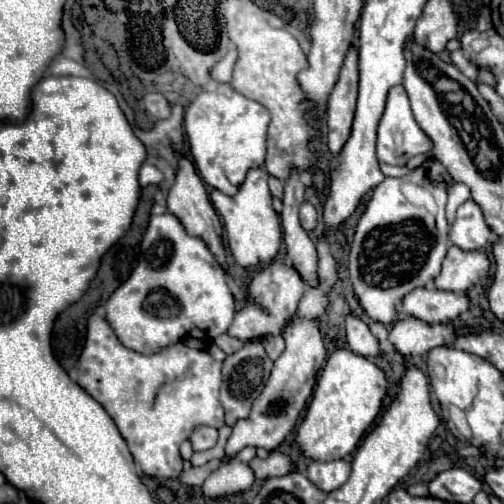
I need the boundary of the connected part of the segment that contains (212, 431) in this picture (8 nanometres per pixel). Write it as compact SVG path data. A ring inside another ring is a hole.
M200 426L200 428L192 434L192 438L190 438L194 452L210 450L210 448L216 444L216 440L218 440L218 430L216 430L216 428L210 428L210 426Z

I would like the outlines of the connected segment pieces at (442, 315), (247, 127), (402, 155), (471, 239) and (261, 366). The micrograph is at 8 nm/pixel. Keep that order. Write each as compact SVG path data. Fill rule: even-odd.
M424 286L412 290L400 306L400 312L420 318L424 322L446 322L458 318L462 312L468 312L472 306L466 294L438 290L436 286Z
M224 82L210 90L202 90L186 108L184 116L184 130L202 180L212 188L234 196L244 182L246 172L264 164L268 124L268 110L262 104L236 92L232 84Z
M392 86L388 92L388 102L384 116L378 126L378 160L392 164L392 166L404 166L412 156L418 154L428 154L432 152L432 140L424 134L424 130L416 124L414 114L410 110L406 90L404 86ZM396 140L398 140L398 162L396 162Z
M466 200L456 212L456 220L450 228L450 242L462 250L478 250L484 248L490 238L492 230L484 220L482 208L474 200Z
M260 342L254 344L246 344L240 352L234 352L230 356L226 356L224 366L222 366L222 388L220 388L220 402L224 406L224 414L226 414L226 424L234 426L238 420L248 418L252 402L260 396L260 392L266 386L266 380L270 376L274 362L270 360L270 356L266 354L264 346Z

